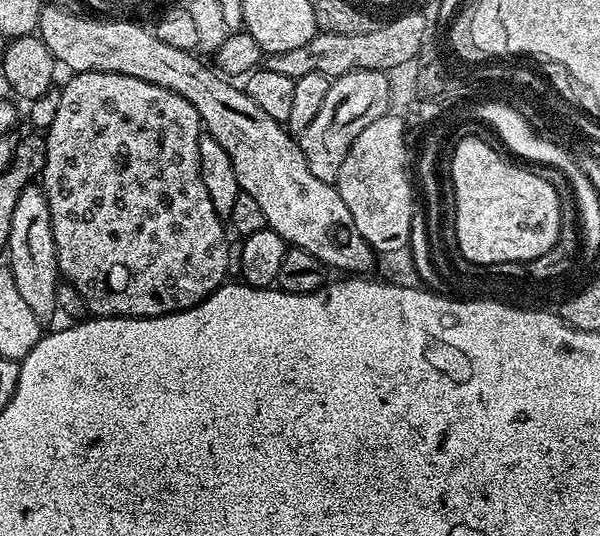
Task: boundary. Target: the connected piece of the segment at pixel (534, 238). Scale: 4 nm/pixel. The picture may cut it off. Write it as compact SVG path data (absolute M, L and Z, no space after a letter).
M477 142L461 143L457 150L456 163L454 163L454 174L456 175L457 190L451 193L451 200L455 206L457 206L457 238L455 238L455 244L457 245L460 255L466 260L466 262L476 265L477 267L491 266L493 263L521 263L528 264L532 259L539 257L541 254L547 253L553 246L556 245L557 239L563 235L563 229L561 229L561 218L563 218L563 212L560 207L560 201L562 196L555 190L547 181L540 177L537 177L528 166L516 167L509 159L504 159L501 156L502 152L496 147L491 145L483 145Z

